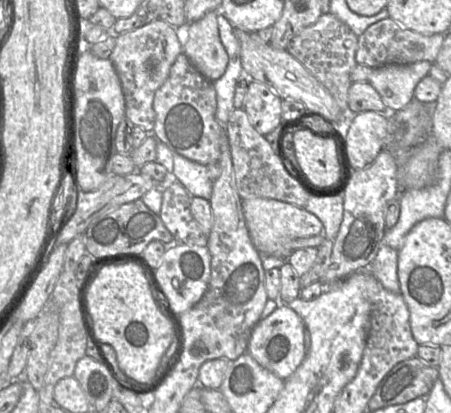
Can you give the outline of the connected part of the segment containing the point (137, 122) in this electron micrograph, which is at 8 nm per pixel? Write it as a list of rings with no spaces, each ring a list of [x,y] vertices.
[[[160,18],[116,36],[109,59],[121,82],[125,98],[125,116],[134,126],[141,127],[147,133],[152,133],[155,125],[155,92],[168,78],[172,64],[183,52],[183,45],[184,36],[181,31]]]

